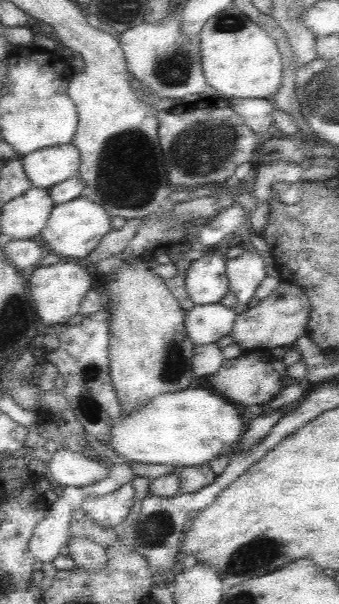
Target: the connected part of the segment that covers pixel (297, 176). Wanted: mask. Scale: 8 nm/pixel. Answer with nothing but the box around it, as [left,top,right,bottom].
[253,162,304,202]

